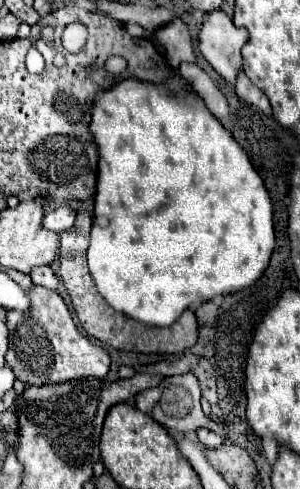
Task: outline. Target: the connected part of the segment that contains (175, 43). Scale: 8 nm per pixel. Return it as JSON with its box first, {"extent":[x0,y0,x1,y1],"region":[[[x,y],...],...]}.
{"extent":[153,18,195,68],"region":[[[181,18],[173,20],[173,24],[167,24],[165,28],[161,28],[161,32],[155,32],[153,40],[161,42],[165,46],[167,56],[171,54],[173,68],[177,68],[181,62],[195,62],[191,32]]]}

